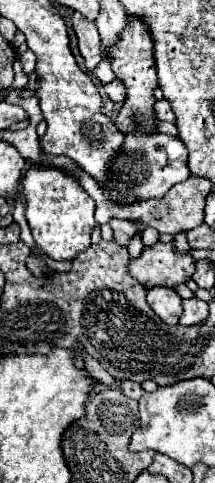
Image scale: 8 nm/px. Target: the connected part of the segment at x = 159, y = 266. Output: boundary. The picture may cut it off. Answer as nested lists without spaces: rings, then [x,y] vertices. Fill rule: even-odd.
[[[177,233],[172,243],[156,243],[154,247],[144,249],[142,257],[132,259],[128,265],[130,275],[146,289],[156,285],[176,287],[186,283],[194,273],[196,259],[190,251],[188,241]]]

